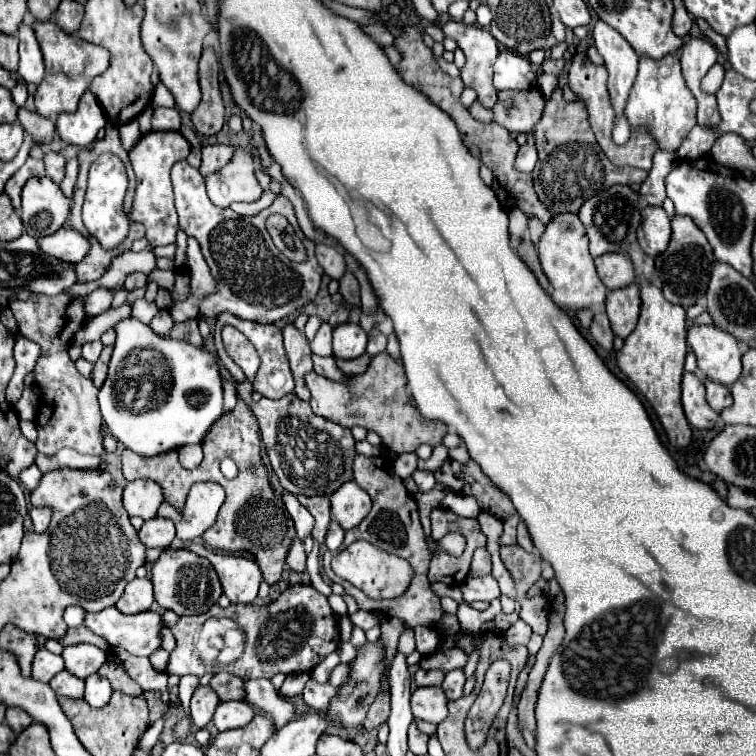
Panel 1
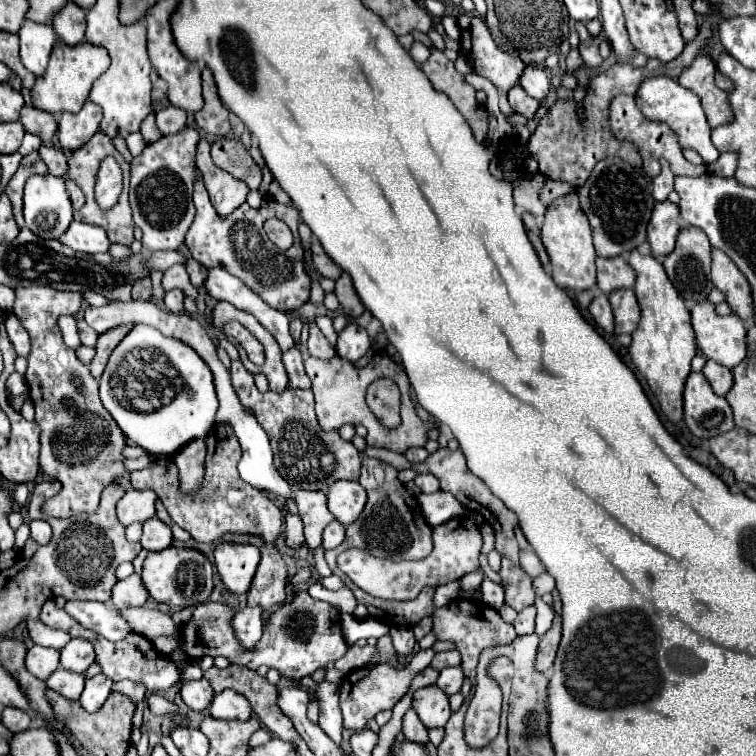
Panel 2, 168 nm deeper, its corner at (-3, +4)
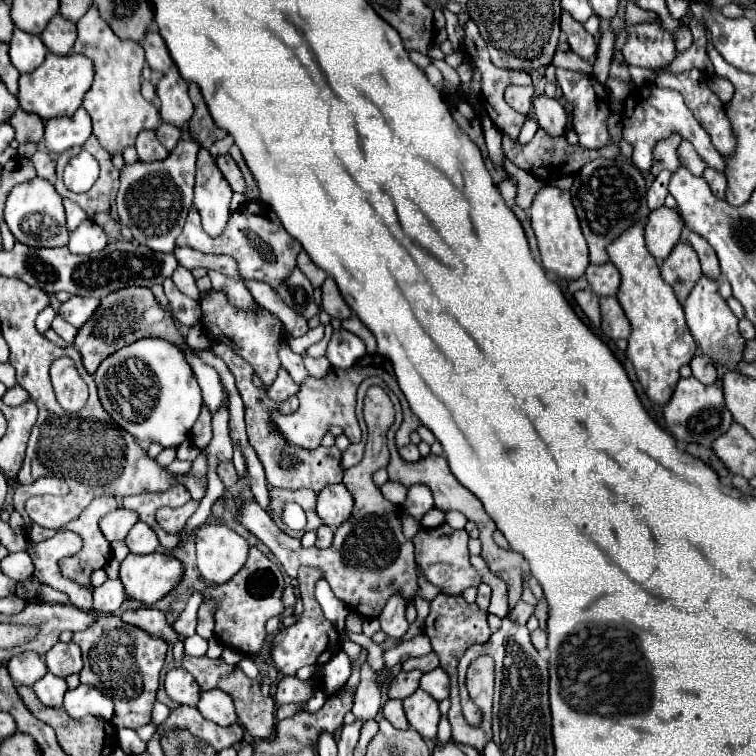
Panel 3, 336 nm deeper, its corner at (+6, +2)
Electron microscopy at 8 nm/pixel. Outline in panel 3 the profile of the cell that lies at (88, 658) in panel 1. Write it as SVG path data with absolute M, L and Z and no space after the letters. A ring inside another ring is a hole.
M57 643L53 645L47 655L45 655L45 665L51 673L55 673L57 677L67 677L73 673L79 673L83 667L81 661L81 649L79 645L71 643Z

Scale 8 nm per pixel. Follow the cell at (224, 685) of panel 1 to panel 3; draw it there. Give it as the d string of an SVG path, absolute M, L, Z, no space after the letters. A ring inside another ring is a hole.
M187 653L181 659L181 667L189 671L201 689L221 689L225 691L235 705L237 721L255 737L255 739L267 739L275 731L275 705L269 695L261 693L261 687L255 679L249 679L239 667L227 665L223 659L209 659L209 657L189 657Z

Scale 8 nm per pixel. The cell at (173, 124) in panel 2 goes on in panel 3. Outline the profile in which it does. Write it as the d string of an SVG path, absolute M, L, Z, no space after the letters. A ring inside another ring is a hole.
M161 123L155 135L157 135L157 139L161 141L161 145L163 145L167 151L171 151L171 149L179 143L179 139L181 139L181 129L179 129L179 127L173 127L173 125L169 125L169 123Z

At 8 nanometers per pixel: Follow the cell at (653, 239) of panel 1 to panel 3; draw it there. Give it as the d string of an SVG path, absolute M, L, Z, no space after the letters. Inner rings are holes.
M659 207L651 211L645 223L645 243L649 253L657 261L665 261L665 257L669 257L673 247L679 243L681 229L683 229L683 221L677 209Z

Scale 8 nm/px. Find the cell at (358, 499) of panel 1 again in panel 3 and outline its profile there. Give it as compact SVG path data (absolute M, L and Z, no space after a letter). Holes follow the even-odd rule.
M343 483L327 485L317 495L317 515L321 517L323 525L329 525L331 529L337 529L341 523L345 523L351 511L353 511L353 497Z

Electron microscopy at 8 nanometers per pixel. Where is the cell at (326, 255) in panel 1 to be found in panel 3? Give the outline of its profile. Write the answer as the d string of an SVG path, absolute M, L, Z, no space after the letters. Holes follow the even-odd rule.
M305 251L299 253L299 257L297 257L297 267L305 273L305 277L311 281L313 287L321 287L323 281L327 279L327 273L325 273L323 269L319 269L319 267L309 259L309 255L307 255Z

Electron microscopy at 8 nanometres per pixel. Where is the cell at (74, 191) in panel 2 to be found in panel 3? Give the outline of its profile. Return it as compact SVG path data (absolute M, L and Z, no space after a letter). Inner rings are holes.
M65 199L63 205L65 205L65 213L67 213L67 229L73 231L73 229L77 229L77 225L79 225L81 221L87 219L87 217L85 217L85 211L83 211L77 203L73 203L73 201L69 201L69 199Z

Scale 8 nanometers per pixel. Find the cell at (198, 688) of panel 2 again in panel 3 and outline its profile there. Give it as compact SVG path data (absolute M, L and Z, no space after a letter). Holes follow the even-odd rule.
M171 669L165 675L165 691L179 705L197 705L199 701L199 685L197 681L183 669Z

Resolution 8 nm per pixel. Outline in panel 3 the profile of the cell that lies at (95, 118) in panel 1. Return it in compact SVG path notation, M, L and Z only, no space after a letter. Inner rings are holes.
M81 107L71 117L55 117L45 123L43 143L51 153L63 153L69 147L83 145L91 135L91 117Z

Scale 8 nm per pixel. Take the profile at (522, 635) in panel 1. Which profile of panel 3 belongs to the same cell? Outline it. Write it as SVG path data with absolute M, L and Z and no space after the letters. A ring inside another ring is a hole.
M519 601L519 603L513 607L513 611L509 613L509 617L511 617L515 623L519 623L519 625L525 625L531 615L533 615L533 605L529 605L529 603L525 603L525 601Z

